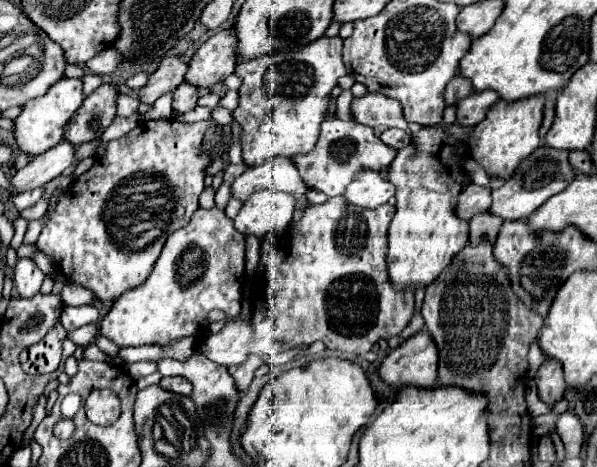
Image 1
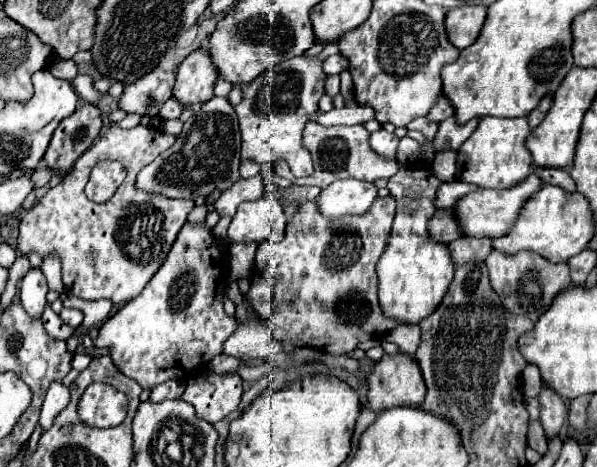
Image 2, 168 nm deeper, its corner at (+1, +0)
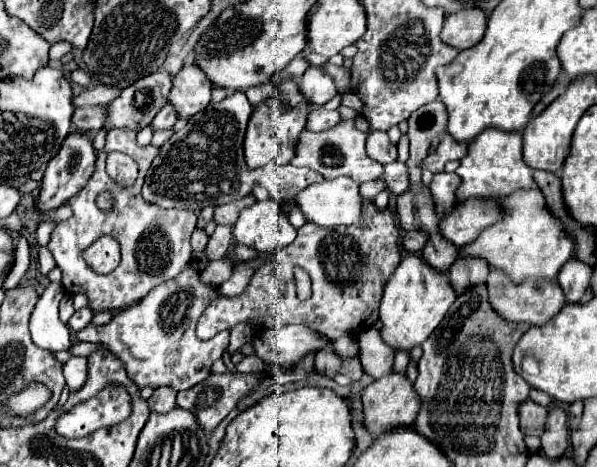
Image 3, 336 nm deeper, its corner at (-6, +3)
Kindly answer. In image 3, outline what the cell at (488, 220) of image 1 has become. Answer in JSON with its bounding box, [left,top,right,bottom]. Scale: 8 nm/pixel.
[448,257,488,295]

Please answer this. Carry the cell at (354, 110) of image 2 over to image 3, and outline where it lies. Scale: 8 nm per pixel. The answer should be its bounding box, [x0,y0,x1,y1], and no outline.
[306,107,340,131]

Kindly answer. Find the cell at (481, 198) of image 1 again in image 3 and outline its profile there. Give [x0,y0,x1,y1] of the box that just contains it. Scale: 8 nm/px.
[402,231,428,253]

